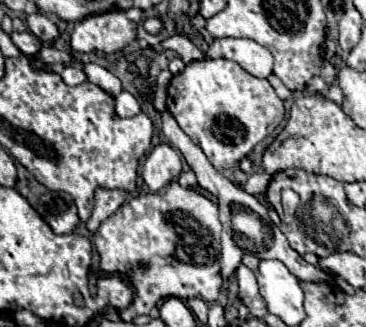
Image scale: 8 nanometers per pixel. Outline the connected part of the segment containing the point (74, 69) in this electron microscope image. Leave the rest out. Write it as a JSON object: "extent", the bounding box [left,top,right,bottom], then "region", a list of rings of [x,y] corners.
{"extent":[62,64,88,86],"region":[[[68,64],[64,68],[64,72],[62,72],[62,78],[64,78],[64,82],[68,86],[78,86],[78,84],[82,84],[82,82],[88,80],[86,78],[86,72],[80,66],[76,66],[76,64]]]}

